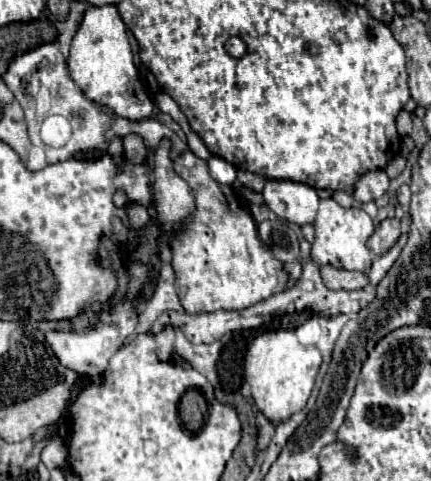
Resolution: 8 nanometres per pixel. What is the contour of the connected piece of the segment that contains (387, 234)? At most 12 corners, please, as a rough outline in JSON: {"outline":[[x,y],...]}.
{"outline":[[399,220],[379,224],[367,246],[373,254],[385,254],[399,238]]}

